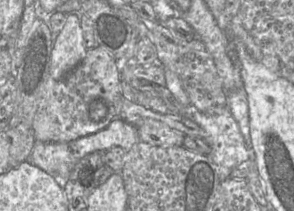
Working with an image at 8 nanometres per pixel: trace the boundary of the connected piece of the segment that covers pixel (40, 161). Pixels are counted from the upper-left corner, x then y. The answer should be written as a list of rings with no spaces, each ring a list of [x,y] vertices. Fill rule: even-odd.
[[[35,142],[28,161],[33,165],[41,168],[53,177],[61,176],[63,180],[67,180],[70,173],[76,166],[78,158],[72,153],[68,146],[68,143],[46,143],[46,142]]]

